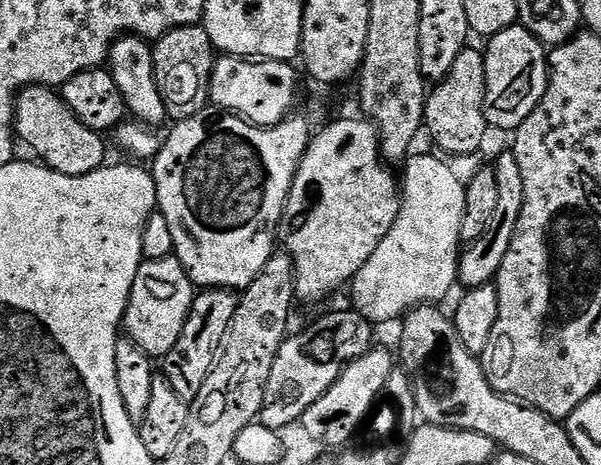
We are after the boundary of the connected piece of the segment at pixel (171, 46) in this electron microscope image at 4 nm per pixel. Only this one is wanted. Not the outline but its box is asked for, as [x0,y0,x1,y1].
[153,24,217,121]

